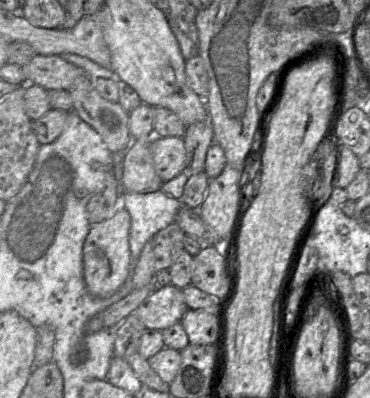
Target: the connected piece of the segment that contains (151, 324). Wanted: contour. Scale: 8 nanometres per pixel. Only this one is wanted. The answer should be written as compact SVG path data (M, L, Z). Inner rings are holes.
M169 284L156 289L131 314L136 314L145 328L162 331L181 323L187 311L182 289Z

